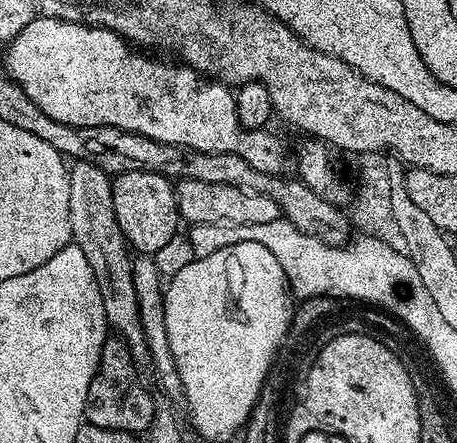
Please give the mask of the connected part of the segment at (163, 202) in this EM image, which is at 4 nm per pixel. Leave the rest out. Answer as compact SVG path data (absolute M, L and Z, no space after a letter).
M126 172L112 178L114 216L124 233L124 240L137 255L155 256L181 229L182 219L176 203L173 179L154 172Z

